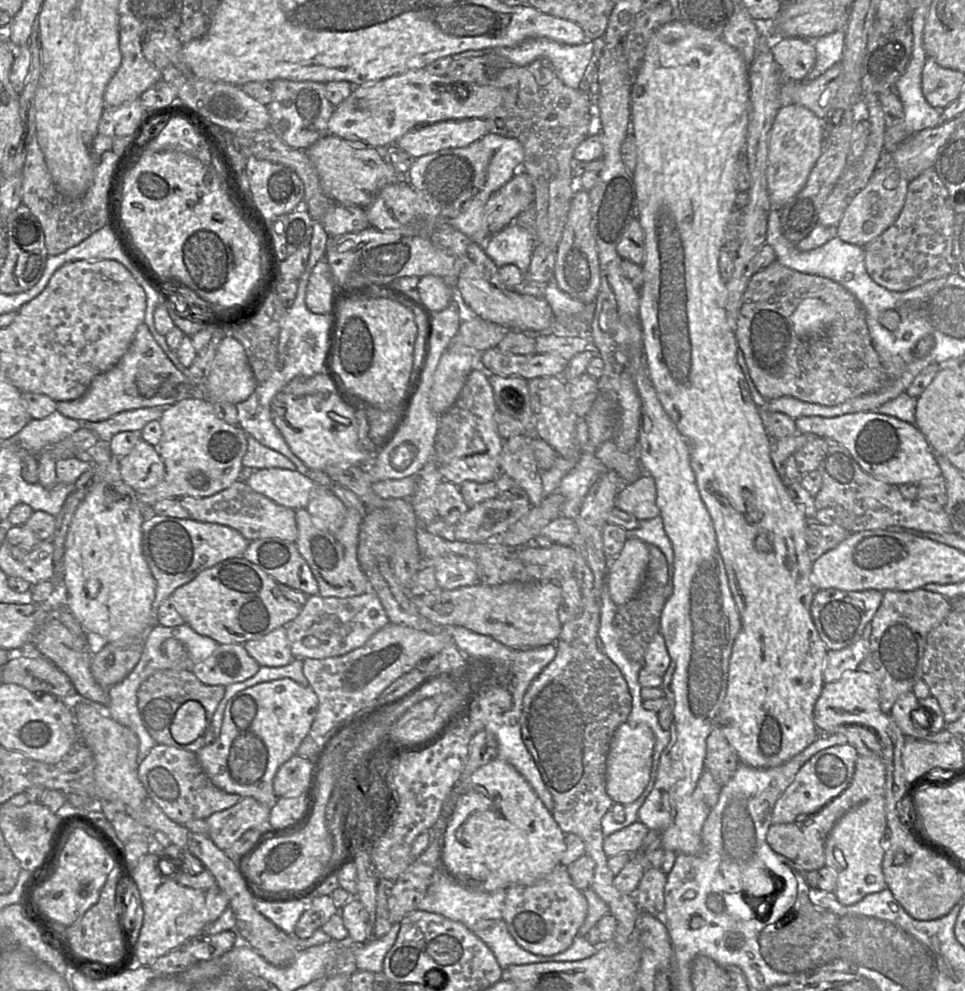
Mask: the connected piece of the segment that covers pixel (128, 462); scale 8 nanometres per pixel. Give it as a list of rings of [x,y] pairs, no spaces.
[[[141,439],[126,456],[120,457],[122,481],[135,491],[158,485],[165,476],[165,465],[157,448]]]

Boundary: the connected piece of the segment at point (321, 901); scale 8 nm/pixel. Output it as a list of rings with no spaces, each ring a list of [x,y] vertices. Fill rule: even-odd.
[[[330,895],[313,898],[310,906],[303,912],[296,924],[295,935],[301,939],[309,938],[339,910],[340,908],[334,905]]]

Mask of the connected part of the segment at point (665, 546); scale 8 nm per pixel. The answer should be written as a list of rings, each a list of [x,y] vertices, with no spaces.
[[[661,515],[652,519],[640,520],[636,529],[628,532],[628,537],[639,538],[647,544],[657,546],[665,555],[668,564],[668,583],[666,589],[674,590],[674,550],[668,538]]]

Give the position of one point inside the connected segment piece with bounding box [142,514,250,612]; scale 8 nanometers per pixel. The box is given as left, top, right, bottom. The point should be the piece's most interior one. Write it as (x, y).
(176, 550)

